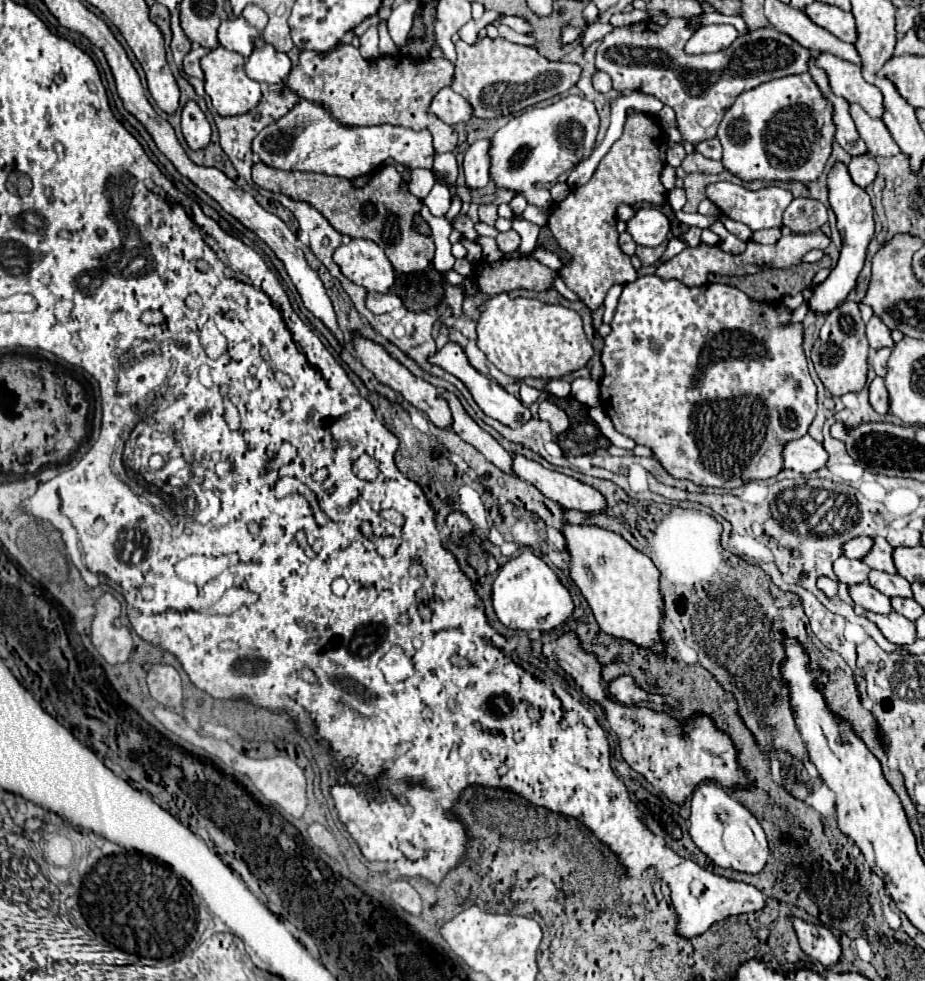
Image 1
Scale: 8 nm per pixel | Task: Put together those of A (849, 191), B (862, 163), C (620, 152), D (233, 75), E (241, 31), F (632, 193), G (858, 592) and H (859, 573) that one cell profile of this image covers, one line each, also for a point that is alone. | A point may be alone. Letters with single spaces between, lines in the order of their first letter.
A
B
C F
D
E
G
H

